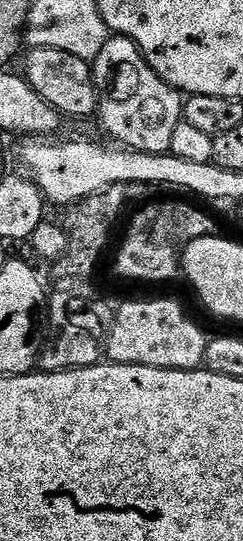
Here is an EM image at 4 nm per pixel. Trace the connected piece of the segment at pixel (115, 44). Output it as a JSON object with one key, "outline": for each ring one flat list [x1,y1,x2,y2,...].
{"outline":[[122,36,108,37,105,48,95,57,93,63,93,77,95,89,99,91,97,119,103,125,103,130,111,138,116,138,120,147,128,150,137,150,141,154,166,154,173,144,173,128,183,121,184,95,174,90,168,82,161,80,157,72,139,51,133,40]]}

